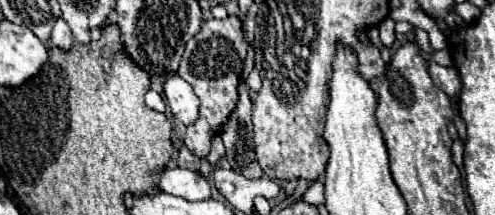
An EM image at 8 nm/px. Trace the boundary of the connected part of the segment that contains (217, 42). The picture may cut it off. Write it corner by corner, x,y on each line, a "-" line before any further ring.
227,16
225,20
215,20
215,18
205,20
201,32
195,34
185,46
185,54
177,74
191,84
197,98
201,100
201,108
199,108
199,120
187,126
183,142
189,148
189,152
197,158
205,158
209,154
211,138
223,130
225,120
237,106
239,100
237,86
239,86
239,76
243,72
245,56
247,56
247,40
241,28
241,20
237,16

